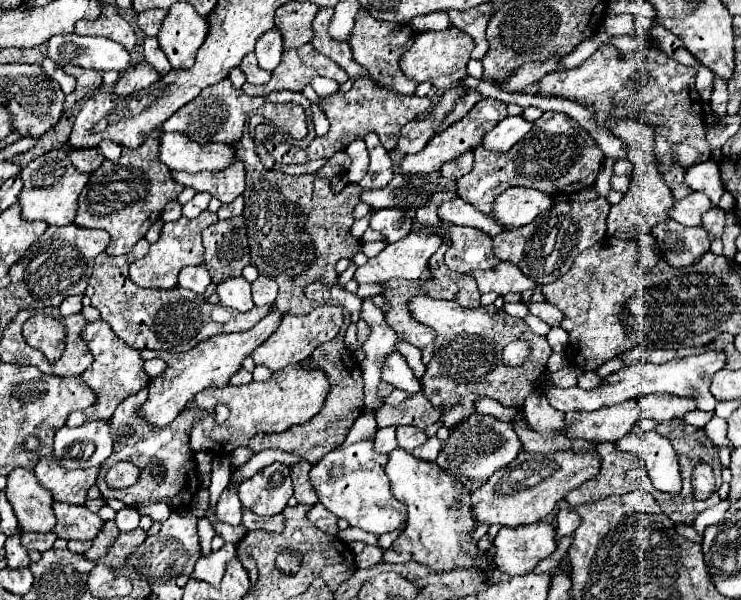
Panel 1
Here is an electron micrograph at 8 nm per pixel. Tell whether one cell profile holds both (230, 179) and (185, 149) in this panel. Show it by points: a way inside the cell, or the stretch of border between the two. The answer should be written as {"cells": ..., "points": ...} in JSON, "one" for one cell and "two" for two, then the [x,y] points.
{"cells":"two","points":[[172,171],[188,173],[220,172],[225,171],[228,167],[232,167],[238,161]]}

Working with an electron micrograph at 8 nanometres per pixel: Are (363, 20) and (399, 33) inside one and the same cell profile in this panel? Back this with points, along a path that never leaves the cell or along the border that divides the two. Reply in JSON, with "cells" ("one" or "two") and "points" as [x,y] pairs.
{"cells":"one","points":[[385,41]]}

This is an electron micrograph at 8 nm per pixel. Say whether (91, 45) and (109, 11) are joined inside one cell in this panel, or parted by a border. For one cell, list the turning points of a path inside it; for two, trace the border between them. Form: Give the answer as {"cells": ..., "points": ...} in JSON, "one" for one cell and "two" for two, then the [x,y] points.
{"cells":"two","points":[[74,33],[80,35],[110,38],[111,40],[114,40],[115,42],[122,44],[131,53]]}

